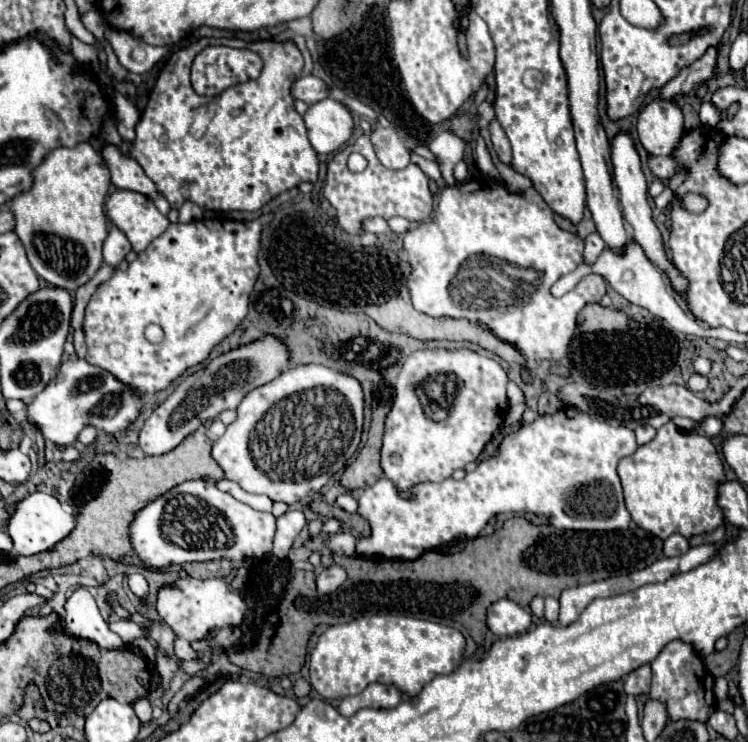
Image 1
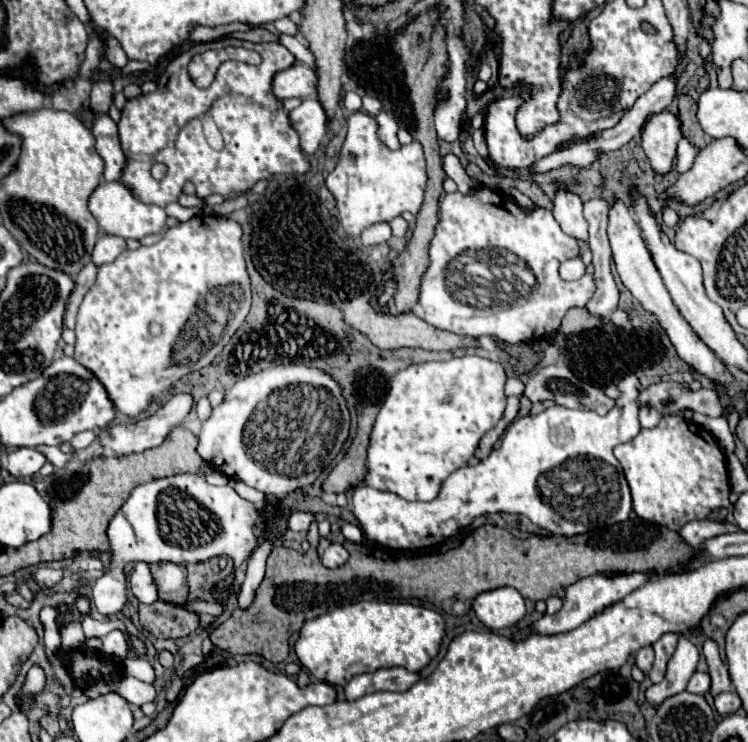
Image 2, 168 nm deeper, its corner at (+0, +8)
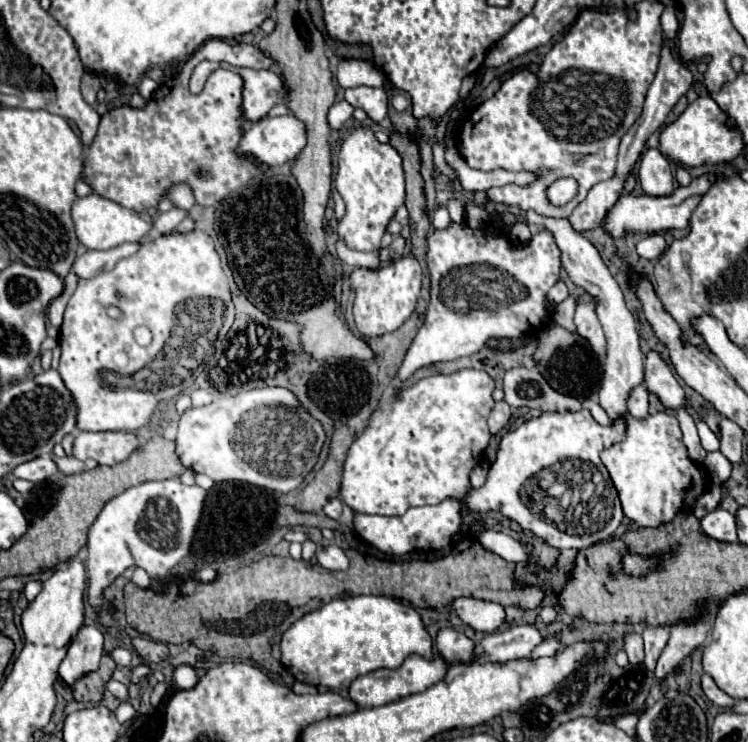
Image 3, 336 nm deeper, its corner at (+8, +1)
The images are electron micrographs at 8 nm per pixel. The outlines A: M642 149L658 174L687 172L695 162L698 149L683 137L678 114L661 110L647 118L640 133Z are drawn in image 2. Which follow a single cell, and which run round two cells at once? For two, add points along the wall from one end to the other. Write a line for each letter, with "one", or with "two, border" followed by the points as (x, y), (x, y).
A: two, border (682, 136), (676, 146), (674, 169)

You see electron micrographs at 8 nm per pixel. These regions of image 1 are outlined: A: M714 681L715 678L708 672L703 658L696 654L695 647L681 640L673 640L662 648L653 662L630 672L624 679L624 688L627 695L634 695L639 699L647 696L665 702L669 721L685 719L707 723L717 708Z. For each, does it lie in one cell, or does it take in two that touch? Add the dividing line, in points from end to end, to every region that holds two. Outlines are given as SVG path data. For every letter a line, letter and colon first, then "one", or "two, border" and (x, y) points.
A: two, border (651, 663), (650, 686), (647, 695)

